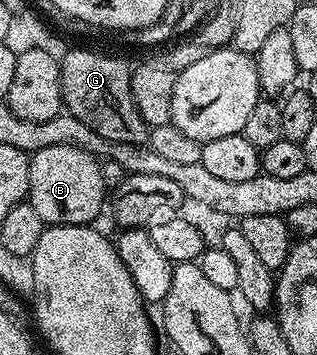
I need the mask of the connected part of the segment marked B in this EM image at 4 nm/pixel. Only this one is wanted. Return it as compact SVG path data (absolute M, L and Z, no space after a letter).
M54 146L53 148L41 148L40 150L34 151L29 158L31 167L29 168L29 188L27 189L27 198L30 201L33 212L37 212L37 216L41 216L41 220L47 226L85 226L94 223L95 217L99 214L99 209L104 209L105 198L103 202L103 193L105 193L105 187L103 185L103 168L100 159L94 154L85 152L81 148L76 146Z

